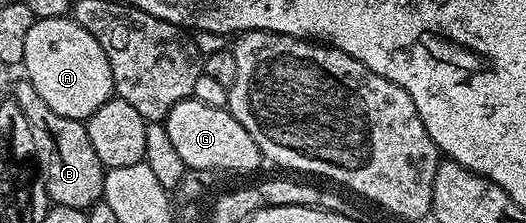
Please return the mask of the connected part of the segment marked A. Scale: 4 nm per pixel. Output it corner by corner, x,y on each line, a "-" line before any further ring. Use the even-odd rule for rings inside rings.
73,18
35,19
24,41
22,63
32,89
36,89
48,109
60,113
60,117
88,120
114,95
112,65
104,49
100,49
100,41

